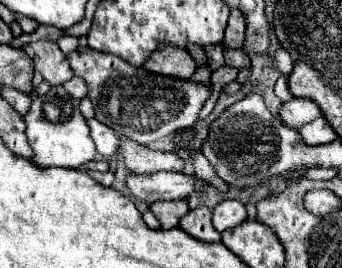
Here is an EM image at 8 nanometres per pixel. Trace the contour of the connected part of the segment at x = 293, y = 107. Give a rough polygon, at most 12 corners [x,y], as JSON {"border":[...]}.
{"border":[[311,99],[281,103],[279,113],[291,127],[321,117]]}

